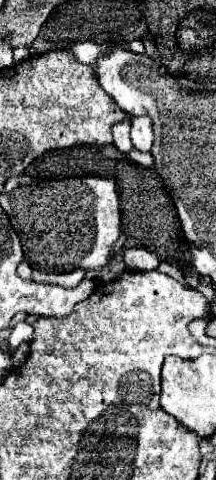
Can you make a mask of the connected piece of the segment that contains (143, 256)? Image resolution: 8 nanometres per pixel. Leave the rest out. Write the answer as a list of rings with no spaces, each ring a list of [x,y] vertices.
[[[141,247],[125,249],[123,251],[123,261],[125,261],[125,265],[129,269],[139,269],[139,271],[151,271],[151,269],[155,269],[161,263],[157,253],[141,249]]]

